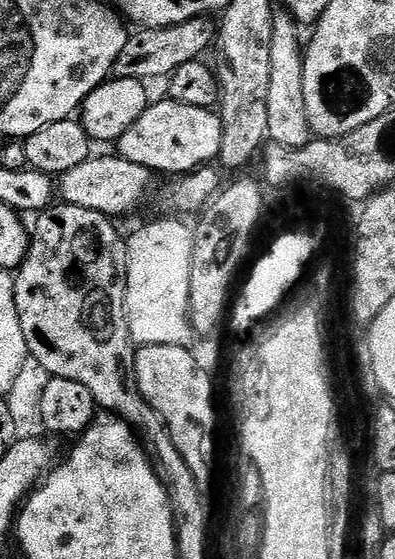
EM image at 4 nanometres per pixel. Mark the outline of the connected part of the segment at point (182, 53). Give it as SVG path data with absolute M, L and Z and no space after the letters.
M198 17L172 27L139 29L138 34L133 33L126 40L124 50L114 63L113 75L147 82L152 82L154 78L170 77L175 69L186 62L199 59L202 52L213 45L216 34L212 24L210 28L210 22L207 17Z

